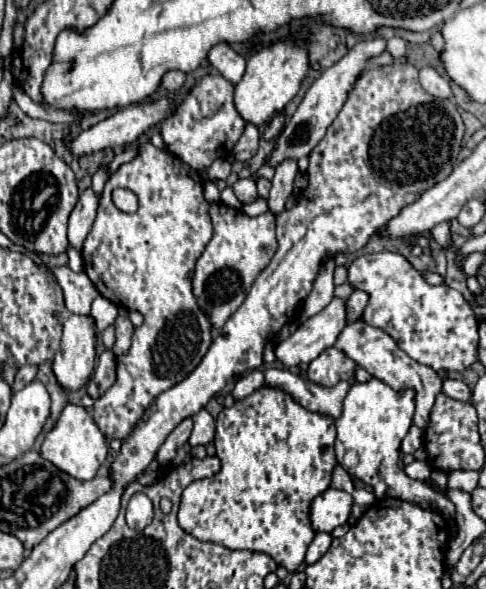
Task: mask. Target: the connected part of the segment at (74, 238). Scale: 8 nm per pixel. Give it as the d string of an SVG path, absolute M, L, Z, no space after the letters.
M87 188L87 190L83 190L83 194L79 194L79 200L69 216L69 242L77 250L81 248L85 236L91 230L91 224L97 214L97 206L99 206L99 196L95 196L95 192L91 188Z

